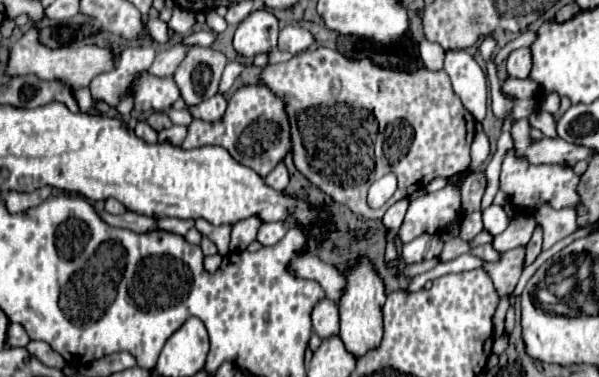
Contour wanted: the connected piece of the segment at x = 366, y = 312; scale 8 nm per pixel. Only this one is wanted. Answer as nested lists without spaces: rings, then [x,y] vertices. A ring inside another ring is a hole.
[[[362,258],[360,266],[348,272],[348,286],[346,292],[340,300],[340,338],[346,346],[346,350],[354,356],[360,358],[368,350],[374,350],[380,346],[382,340],[382,306],[384,306],[386,294],[384,294],[384,284],[374,272],[372,264]]]

